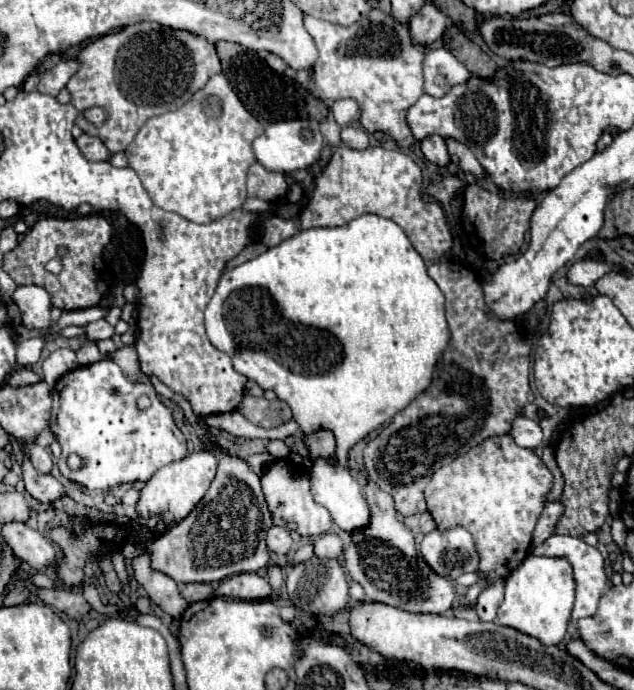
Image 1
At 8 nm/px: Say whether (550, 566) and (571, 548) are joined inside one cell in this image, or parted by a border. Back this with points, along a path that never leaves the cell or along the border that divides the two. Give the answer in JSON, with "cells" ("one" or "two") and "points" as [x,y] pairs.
{"cells":"two","points":[[530,552],[533,552],[538,556],[563,556],[566,557],[566,560],[569,560],[569,563],[573,566],[576,589],[571,621]]}

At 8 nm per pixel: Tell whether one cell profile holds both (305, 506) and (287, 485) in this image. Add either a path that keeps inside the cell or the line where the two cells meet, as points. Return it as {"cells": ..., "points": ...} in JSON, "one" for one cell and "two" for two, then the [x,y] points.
{"cells":"one","points":[[296,497]]}

